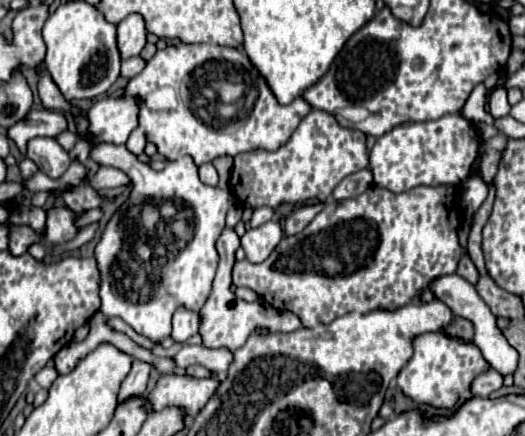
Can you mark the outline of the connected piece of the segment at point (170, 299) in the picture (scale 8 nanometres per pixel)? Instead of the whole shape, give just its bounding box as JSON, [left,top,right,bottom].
[90,143,230,341]

